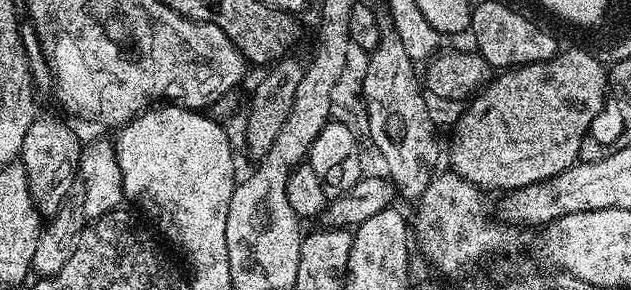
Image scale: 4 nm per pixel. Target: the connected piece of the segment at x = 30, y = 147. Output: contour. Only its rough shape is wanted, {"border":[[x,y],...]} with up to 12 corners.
{"border":[[37,117],[19,162],[33,203],[54,215],[74,190],[83,143]]}

